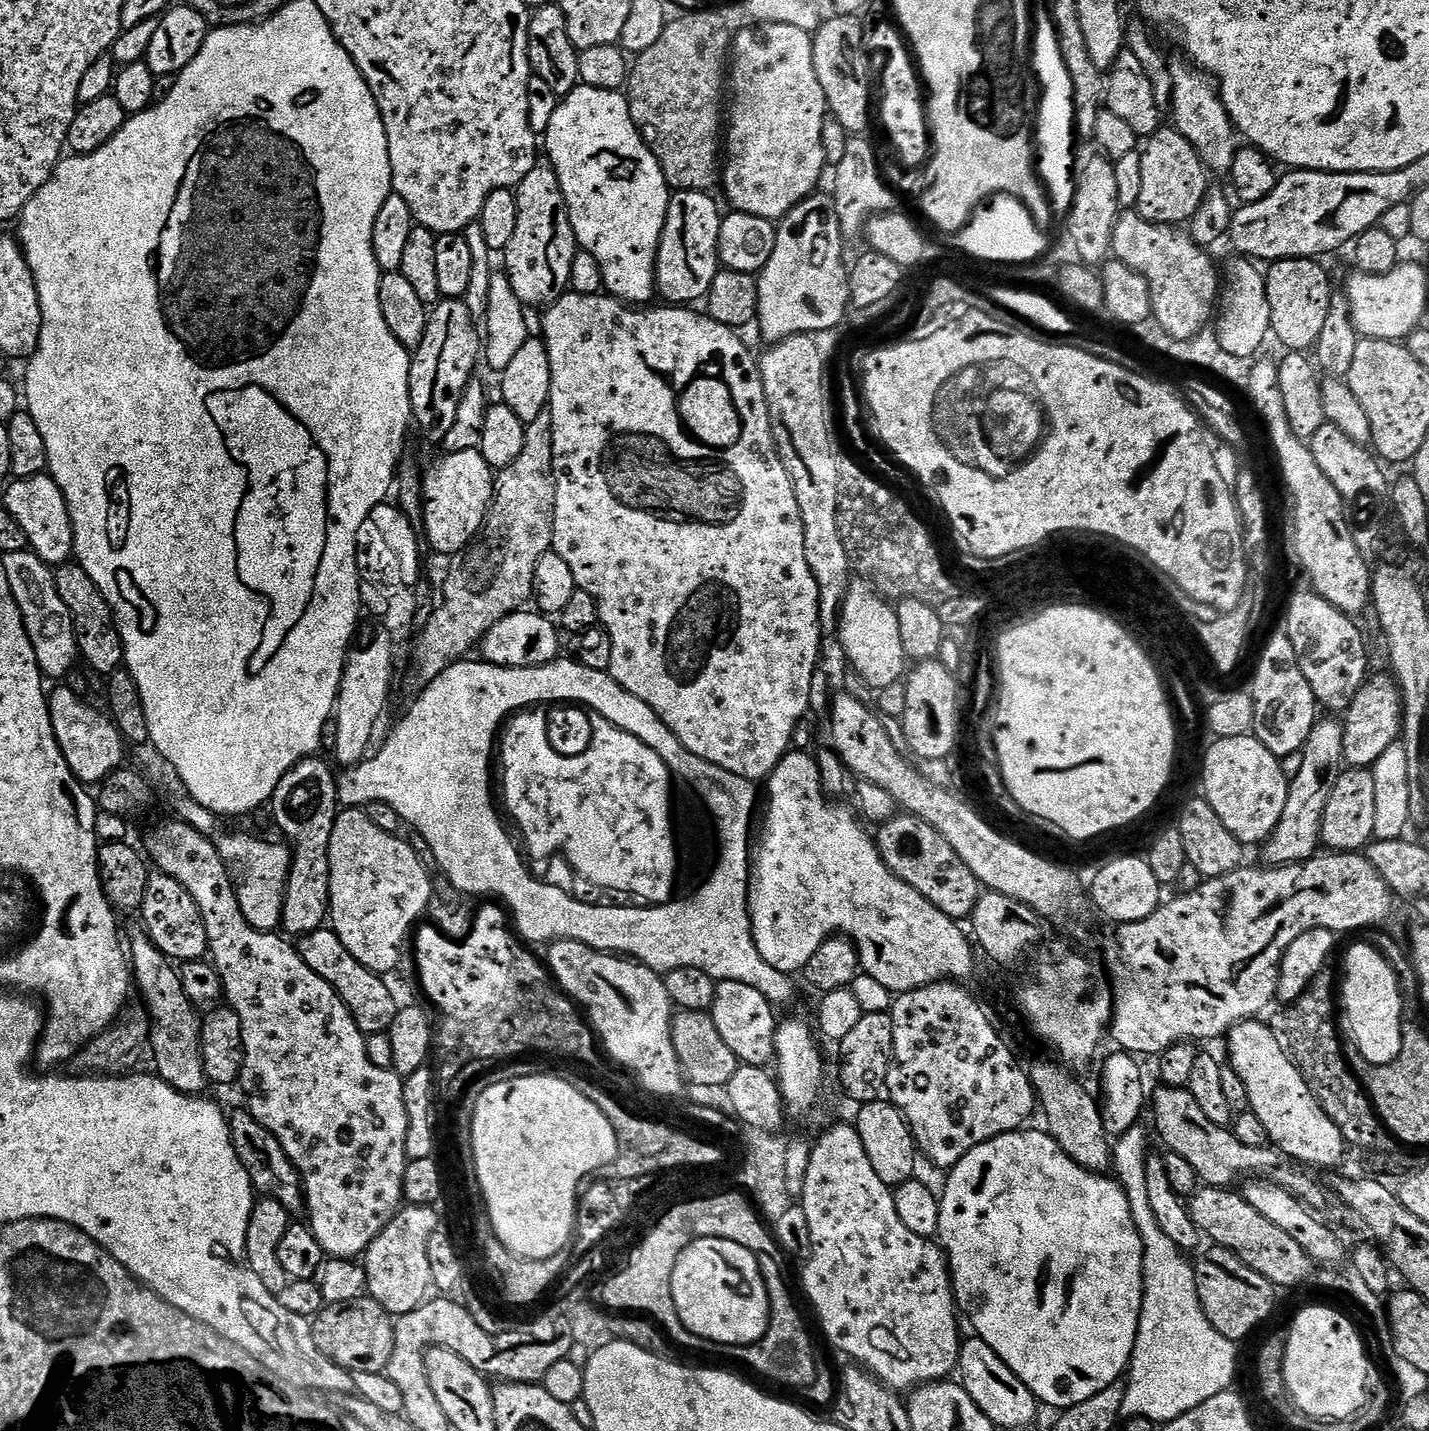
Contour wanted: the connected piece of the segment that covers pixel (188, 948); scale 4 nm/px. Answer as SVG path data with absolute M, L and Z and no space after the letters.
M157 871L149 875L140 915L144 922L143 929L168 959L185 964L197 963L207 957L209 939L201 911L186 888L174 878Z

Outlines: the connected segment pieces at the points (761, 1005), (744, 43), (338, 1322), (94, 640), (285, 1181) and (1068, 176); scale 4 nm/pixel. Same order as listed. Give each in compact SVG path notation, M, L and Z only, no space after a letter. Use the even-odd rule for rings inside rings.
M721 980L716 985L714 1006L710 1015L718 1028L726 1046L733 1050L741 1063L767 1067L776 1054L776 1030L778 1018L774 1016L774 1006L746 982Z
M757 23L735 33L730 53L730 108L732 125L726 128L726 159L722 164L724 196L738 212L773 222L784 219L821 186L826 163L822 146L823 120L830 115L822 82L814 70L812 36L798 26Z
M367 1294L350 1302L324 1306L311 1321L314 1346L322 1350L339 1368L350 1373L387 1373L388 1363L394 1354L394 1317L376 1299Z
M79 562L71 563L62 565L60 569L57 567L54 573L58 594L69 607L73 618L79 655L83 663L88 663L94 671L114 673L124 664L124 643L120 631L116 629L116 617L112 615L112 607L106 602L102 590L98 590L94 578L82 570Z
M246 1108L231 1112L229 1128L235 1153L238 1154L239 1161L242 1162L248 1177L251 1178L253 1189L261 1197L268 1197L274 1202L280 1202L288 1213L303 1213L306 1208L304 1181L300 1178L299 1170L290 1162L286 1150L282 1150L278 1138L274 1138L274 1134L270 1134L270 1130L266 1130L266 1126L262 1126L254 1119Z
M1035 13L1034 16L1034 51L1030 56L1031 63L1034 65L1034 75L1042 89L1042 95L1038 100L1038 127L1034 132L1034 140L1038 145L1038 176L1050 197L1050 204L1057 213L1071 213L1072 200L1075 198L1076 183L1074 170L1072 174L1072 140L1074 141L1074 117L1076 115L1076 105L1072 99L1072 84L1070 74L1067 72L1066 62L1060 47L1060 38L1057 27L1053 23L1053 13Z

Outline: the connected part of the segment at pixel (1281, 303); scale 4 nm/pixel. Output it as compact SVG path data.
M1278 260L1266 272L1266 294L1270 304L1271 335L1277 336L1285 349L1307 353L1315 349L1334 295L1332 280L1323 263L1311 260Z

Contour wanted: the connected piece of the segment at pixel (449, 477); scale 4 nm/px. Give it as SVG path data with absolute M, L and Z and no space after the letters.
M479 450L448 452L422 476L424 482L424 518L422 532L428 535L436 552L459 554L476 539L484 526L488 505L492 502L494 469Z

